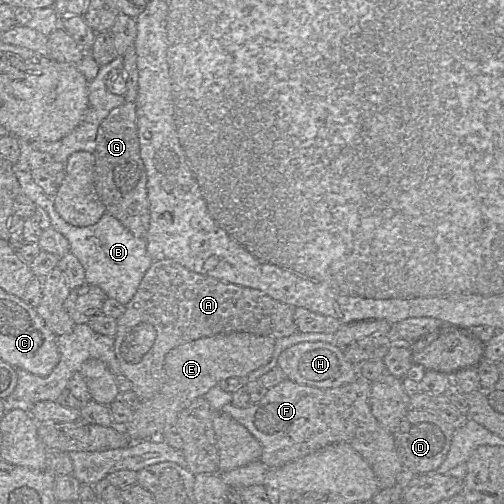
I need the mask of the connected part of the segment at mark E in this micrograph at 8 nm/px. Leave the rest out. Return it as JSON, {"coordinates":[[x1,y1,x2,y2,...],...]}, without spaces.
{"coordinates":[[233,332,204,337,189,341,171,349,164,359,165,380,161,389,150,399,141,400,133,410,130,419,121,426,131,441,149,440,155,435,162,435,167,427,176,423,179,413,194,400,203,397,212,387,228,378,243,378,254,370,268,364,272,358,275,346,272,337,259,336,247,332]]}

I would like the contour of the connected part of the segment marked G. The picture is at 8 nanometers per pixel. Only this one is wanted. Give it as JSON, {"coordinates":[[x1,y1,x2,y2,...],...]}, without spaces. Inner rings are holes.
{"coordinates":[[125,102,120,107,112,109,99,125,96,147,92,153,95,158,94,185,99,198,105,205,106,212,119,220,134,236,145,238,149,228,150,211,147,197,147,175,140,156,136,118,135,102]]}

